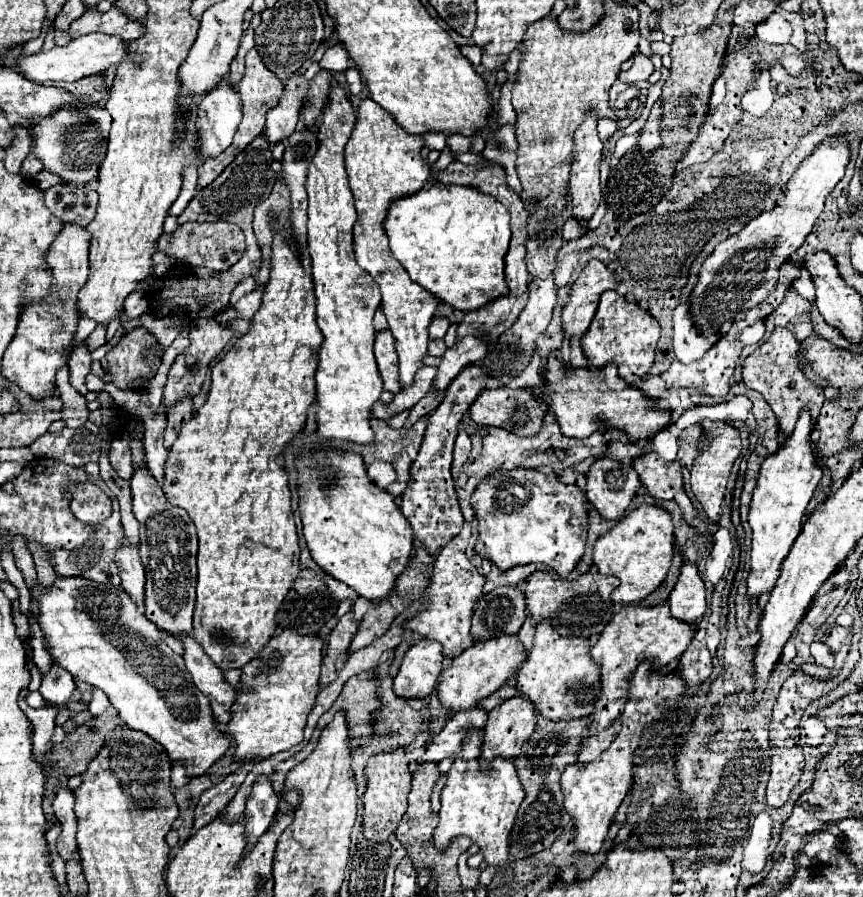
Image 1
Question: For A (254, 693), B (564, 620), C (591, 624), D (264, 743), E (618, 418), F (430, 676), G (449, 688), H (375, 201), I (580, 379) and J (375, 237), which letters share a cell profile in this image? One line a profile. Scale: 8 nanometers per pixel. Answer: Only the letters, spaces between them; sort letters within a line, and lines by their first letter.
A D
B C
E I
F
G
H J

